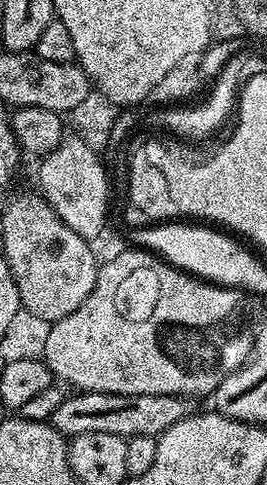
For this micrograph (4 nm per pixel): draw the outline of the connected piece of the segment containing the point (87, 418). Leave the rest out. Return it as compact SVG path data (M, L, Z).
M81 391L69 394L50 420L54 429L65 437L86 433L114 433L124 439L134 435L159 437L170 425L190 414L189 400L178 395L123 395L122 393L94 393Z

